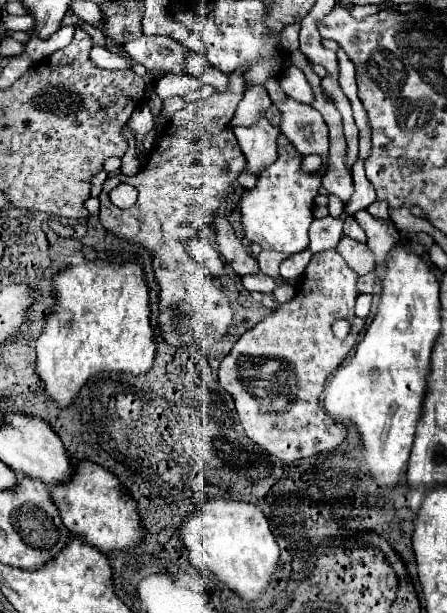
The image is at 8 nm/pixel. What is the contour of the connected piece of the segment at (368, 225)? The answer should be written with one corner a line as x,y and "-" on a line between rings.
367,210
355,212
353,218
367,234
367,248
373,252
376,265
382,264
389,254
389,248
399,238
399,230
389,220
375,218

